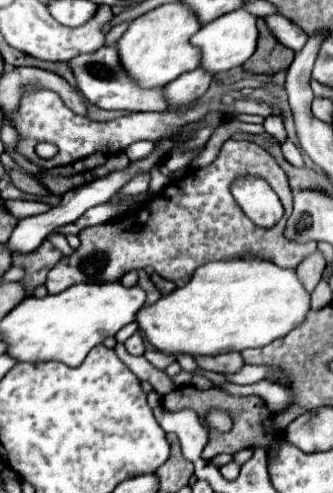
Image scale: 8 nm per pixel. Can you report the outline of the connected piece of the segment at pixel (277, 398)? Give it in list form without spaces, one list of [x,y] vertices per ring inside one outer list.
[[[258,381],[252,385],[234,385],[234,383],[222,383],[222,385],[214,385],[224,389],[230,395],[260,395],[260,399],[264,401],[264,405],[268,407],[270,413],[278,413],[284,411],[290,403],[290,391],[278,383],[272,381]]]

